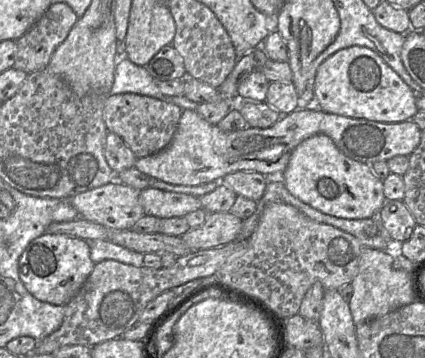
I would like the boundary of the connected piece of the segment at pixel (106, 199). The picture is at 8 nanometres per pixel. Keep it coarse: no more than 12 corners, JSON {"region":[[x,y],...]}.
{"region":[[118,180],[68,199],[79,217],[129,230],[140,190]]}

